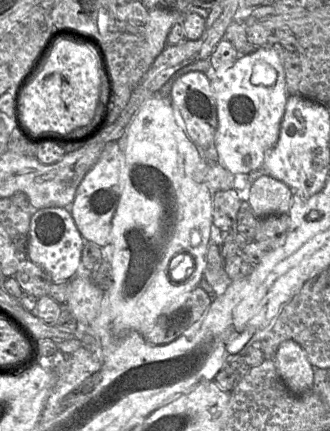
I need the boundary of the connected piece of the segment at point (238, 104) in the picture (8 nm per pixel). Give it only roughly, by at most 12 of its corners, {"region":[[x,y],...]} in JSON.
{"region":[[278,52],[212,70],[213,146],[233,175],[261,169],[289,96]]}

